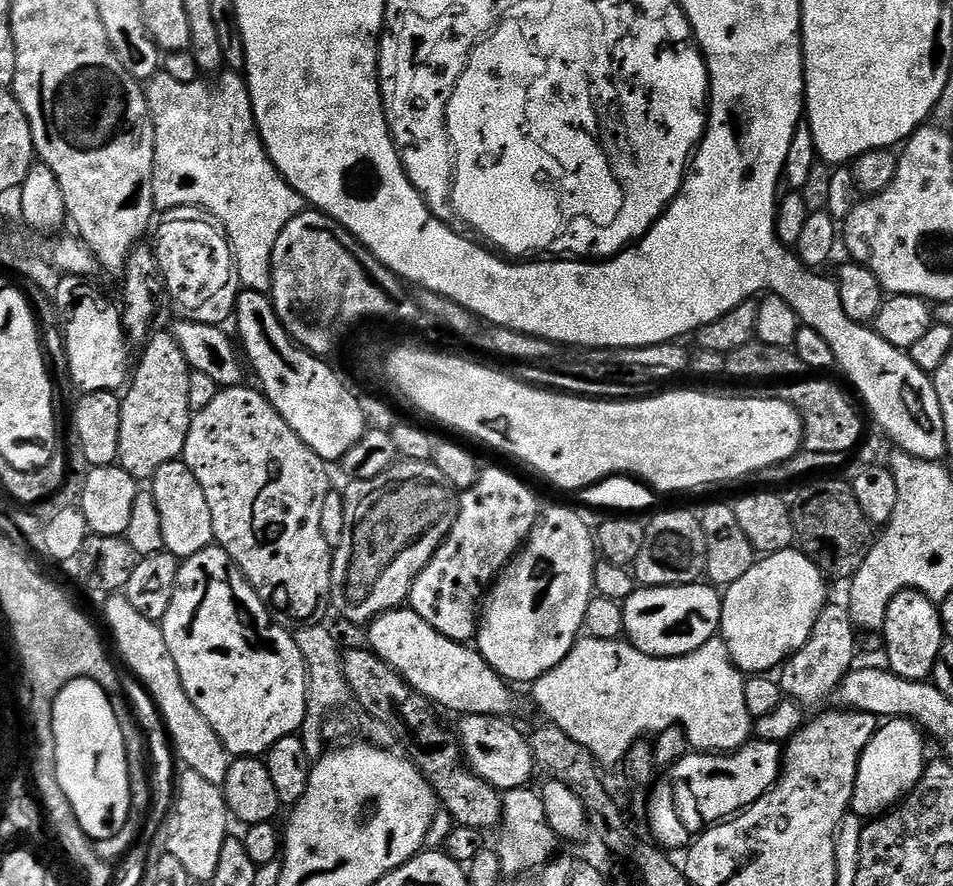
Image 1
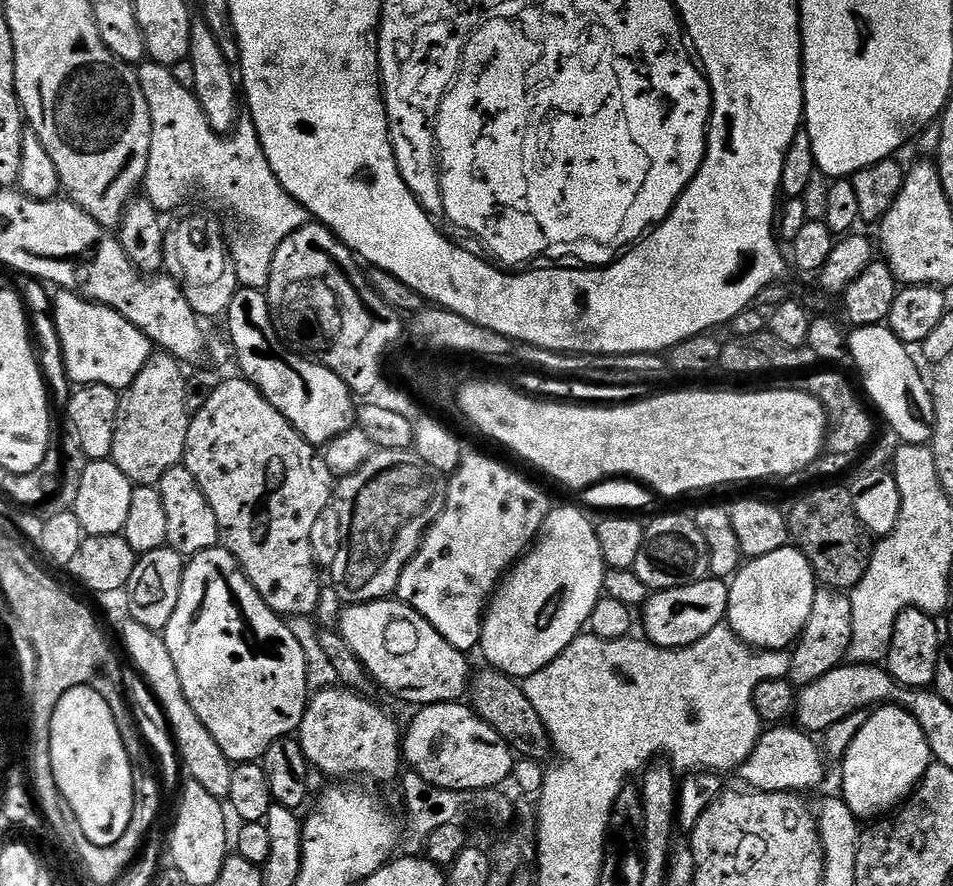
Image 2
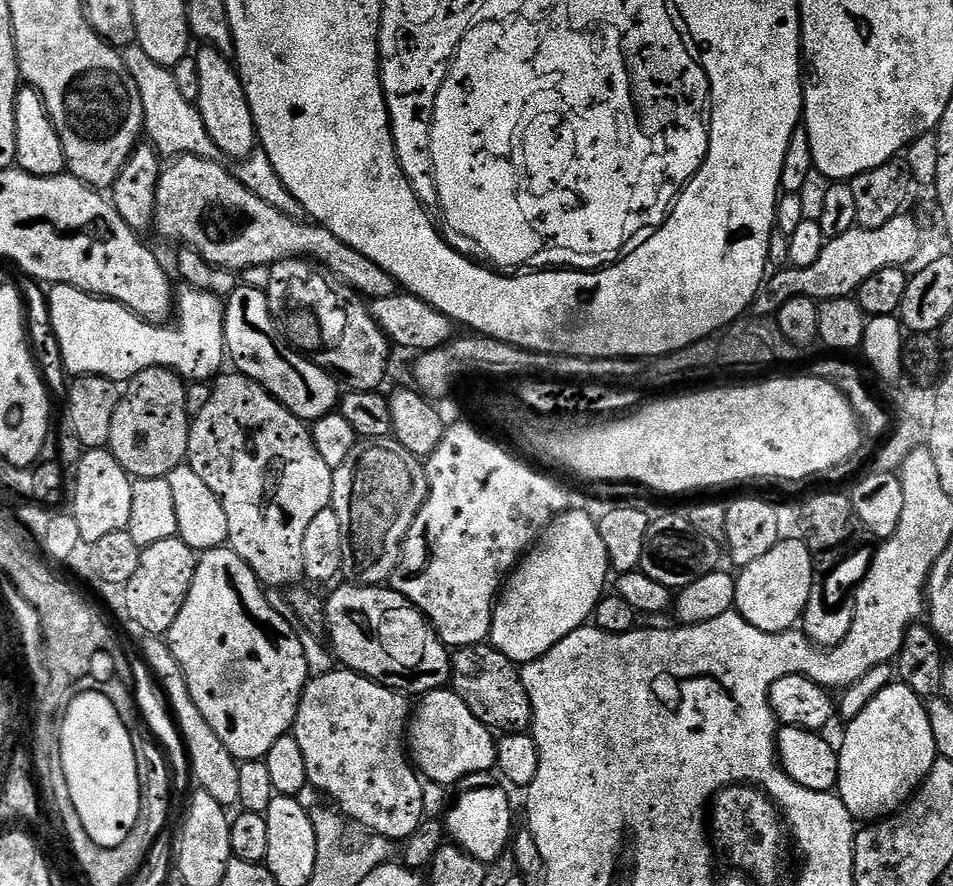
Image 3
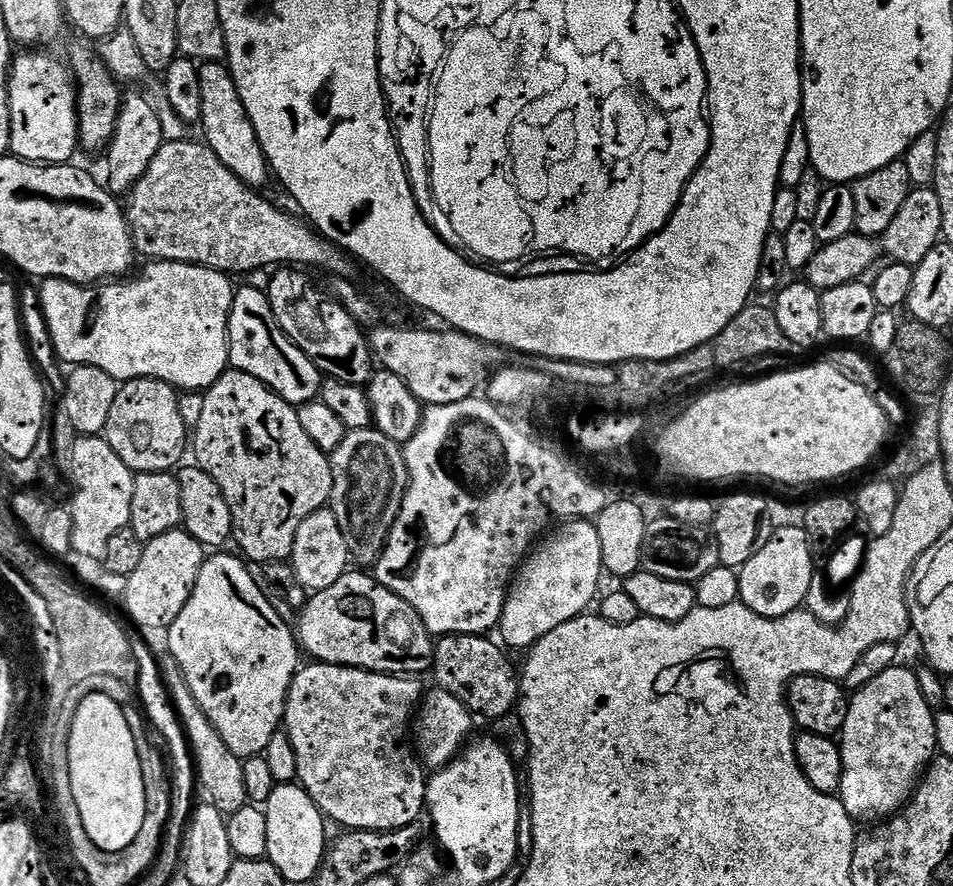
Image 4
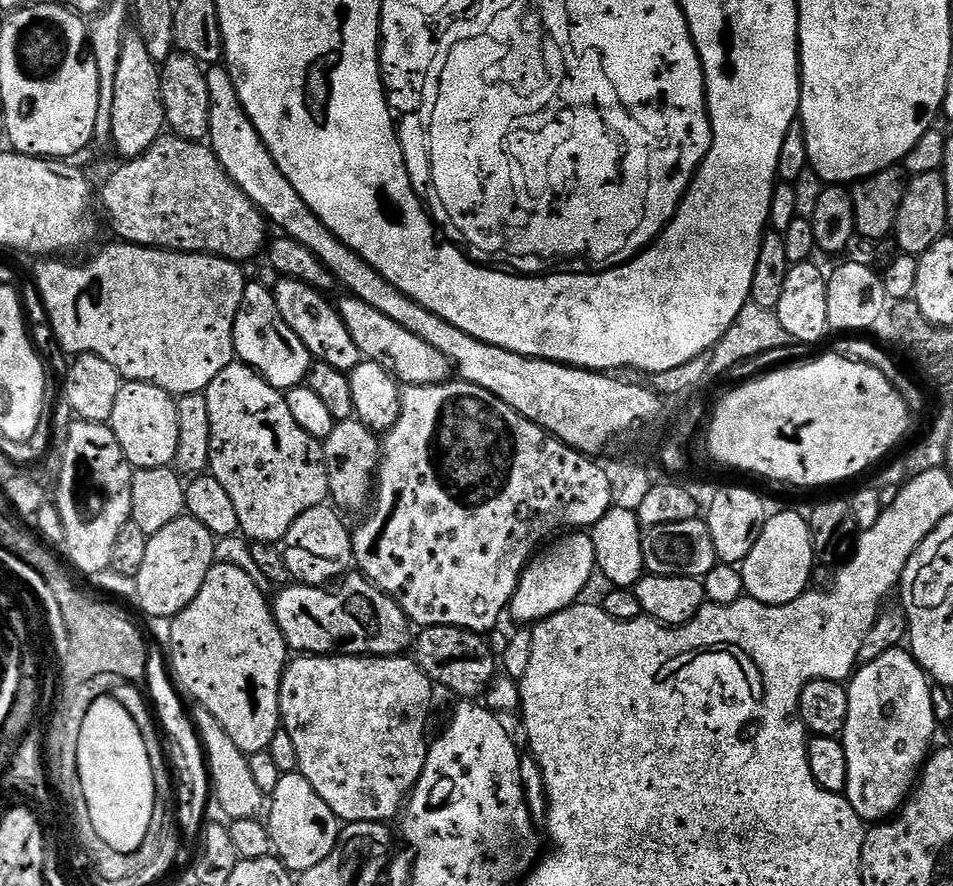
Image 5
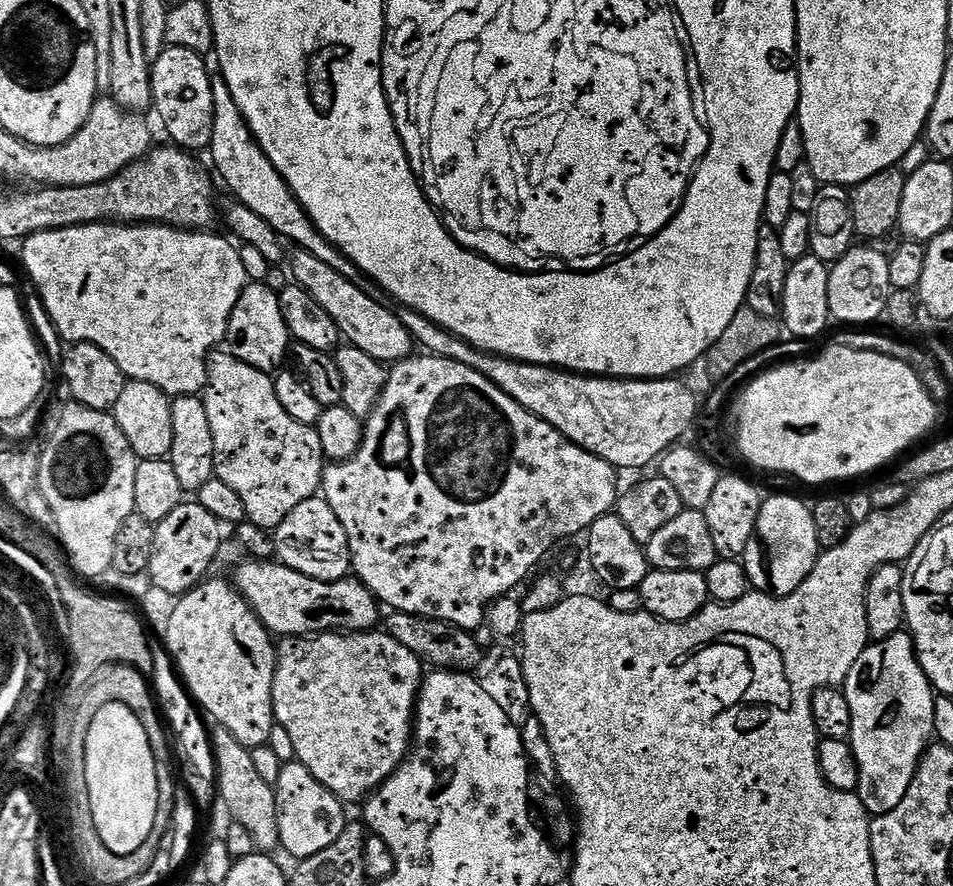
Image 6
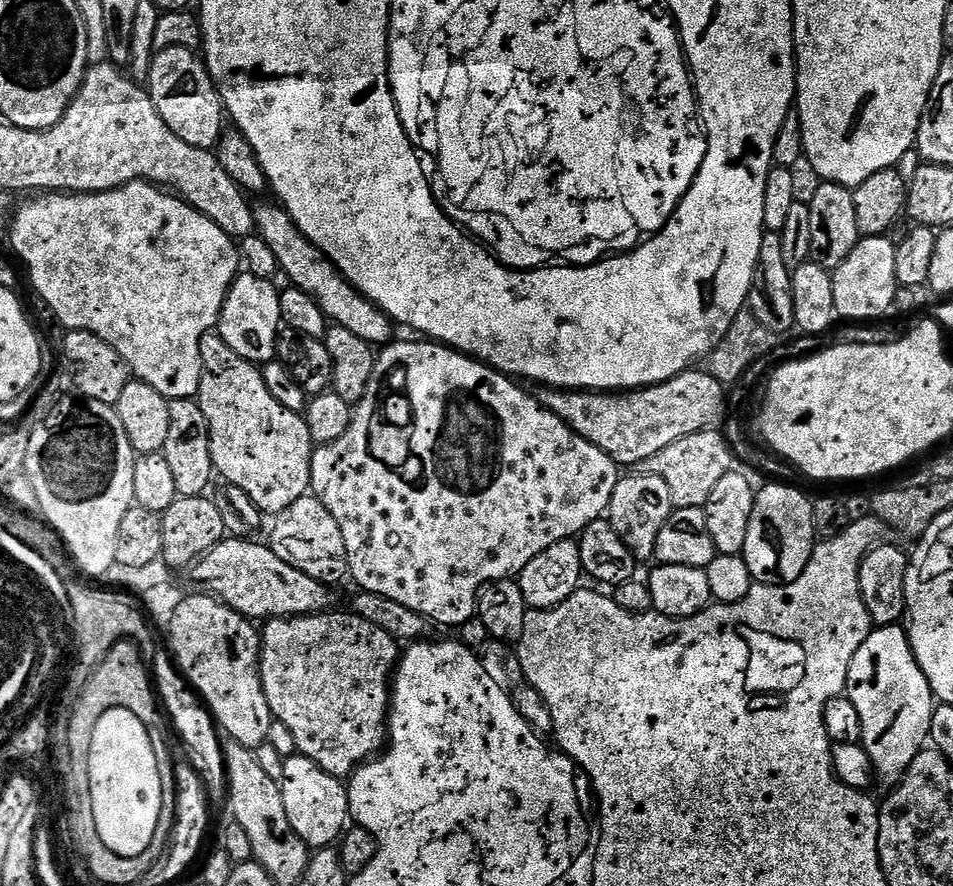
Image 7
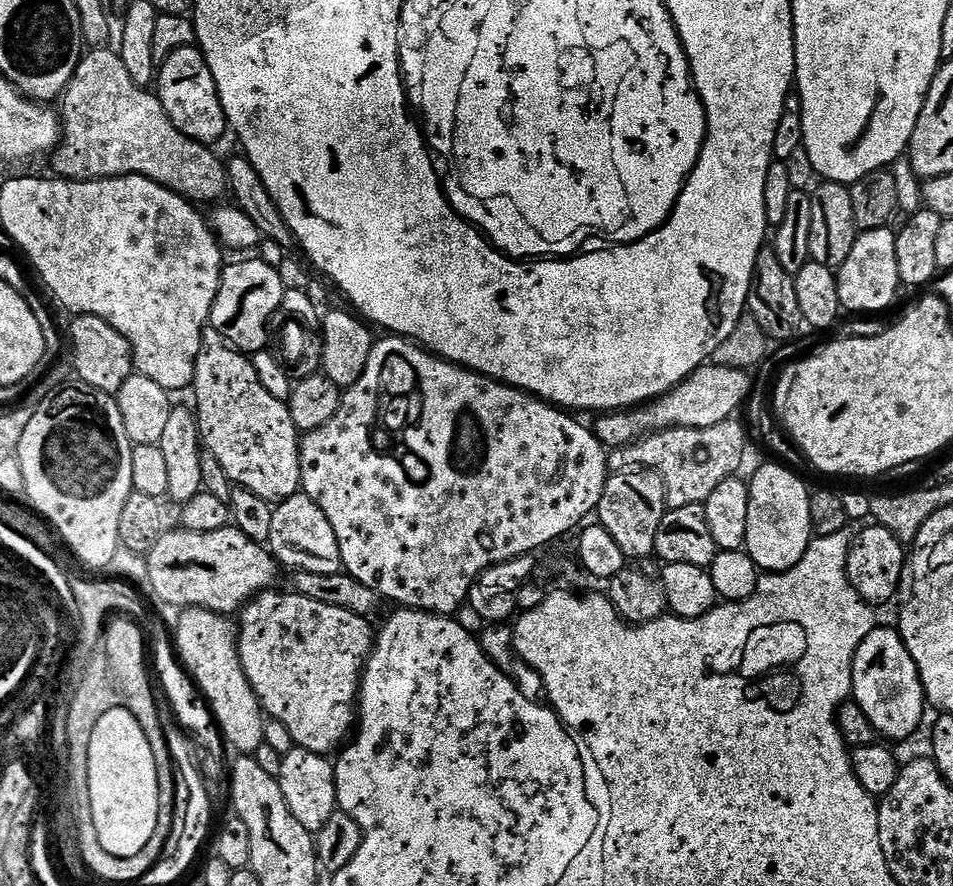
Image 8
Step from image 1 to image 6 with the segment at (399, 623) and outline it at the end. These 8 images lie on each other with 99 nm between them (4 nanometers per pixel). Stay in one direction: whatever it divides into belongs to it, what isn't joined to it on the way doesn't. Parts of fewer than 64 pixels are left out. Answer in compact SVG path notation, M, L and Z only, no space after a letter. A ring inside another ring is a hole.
M245 559L235 569L234 587L277 637L317 636L320 632L370 632L381 623L382 608L372 591L355 578L318 581L272 560Z

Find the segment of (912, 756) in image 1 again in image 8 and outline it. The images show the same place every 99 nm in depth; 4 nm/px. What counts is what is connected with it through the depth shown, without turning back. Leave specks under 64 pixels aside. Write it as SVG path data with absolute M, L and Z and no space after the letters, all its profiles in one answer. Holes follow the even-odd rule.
M877 626L870 634L866 634L866 642L858 646L852 663L851 699L858 706L862 706L862 710L866 710L866 718L870 718L874 730L885 741L908 740L919 730L920 723L924 720L924 708L926 709L924 687L920 681L918 666L914 658L910 658L910 650L906 650L906 642L895 627Z

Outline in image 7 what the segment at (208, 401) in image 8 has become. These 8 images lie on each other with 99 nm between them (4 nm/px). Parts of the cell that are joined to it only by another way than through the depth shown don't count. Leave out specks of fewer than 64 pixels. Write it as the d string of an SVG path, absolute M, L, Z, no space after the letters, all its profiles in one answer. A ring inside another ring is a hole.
M209 334L202 338L200 343L202 354L202 382L198 403L202 414L206 414L206 422L210 430L210 450L212 451L213 469L231 487L243 490L248 497L258 506L261 514L270 514L275 518L280 512L286 510L303 496L309 495L312 479L310 466L314 441L308 429L307 419L294 410L286 410L266 390L264 373L257 365L250 363L246 358L234 354L230 346L219 334Z

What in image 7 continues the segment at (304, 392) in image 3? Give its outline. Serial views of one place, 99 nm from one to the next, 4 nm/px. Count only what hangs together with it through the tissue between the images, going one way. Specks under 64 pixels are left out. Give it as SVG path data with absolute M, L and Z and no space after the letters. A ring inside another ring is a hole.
M237 275L222 306L218 334L242 358L257 366L268 364L276 355L276 340L280 337L280 292L260 276Z

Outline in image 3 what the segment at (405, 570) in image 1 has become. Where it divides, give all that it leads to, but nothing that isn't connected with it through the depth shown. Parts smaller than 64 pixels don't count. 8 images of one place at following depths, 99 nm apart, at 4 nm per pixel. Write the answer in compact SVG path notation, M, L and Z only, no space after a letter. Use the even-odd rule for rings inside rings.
M383 436L377 440L357 439L354 450L346 454L346 462L342 462L342 466L338 466L332 474L330 507L337 512L343 532L343 579L365 586L383 585L398 566L404 540L427 497L428 476L424 473L421 457L410 454L410 450L406 450L406 446L399 444L395 438Z

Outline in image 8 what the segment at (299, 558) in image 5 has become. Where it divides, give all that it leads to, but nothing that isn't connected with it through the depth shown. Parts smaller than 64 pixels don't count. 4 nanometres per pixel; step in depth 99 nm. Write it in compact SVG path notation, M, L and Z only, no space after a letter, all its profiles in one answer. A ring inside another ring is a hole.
M303 492L281 501L272 511L271 536L268 548L283 567L290 567L308 573L331 574L341 571L341 550L334 528L326 519L326 514Z

